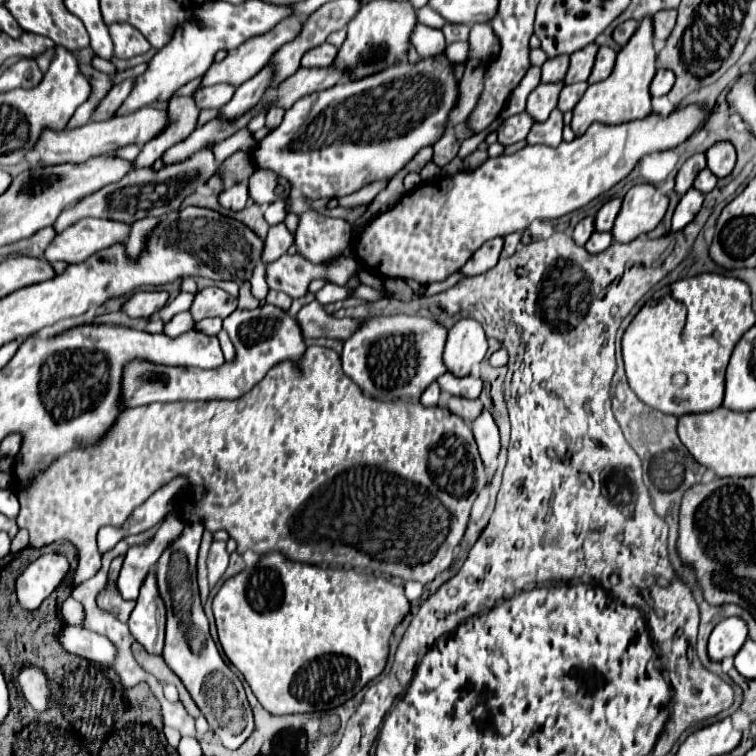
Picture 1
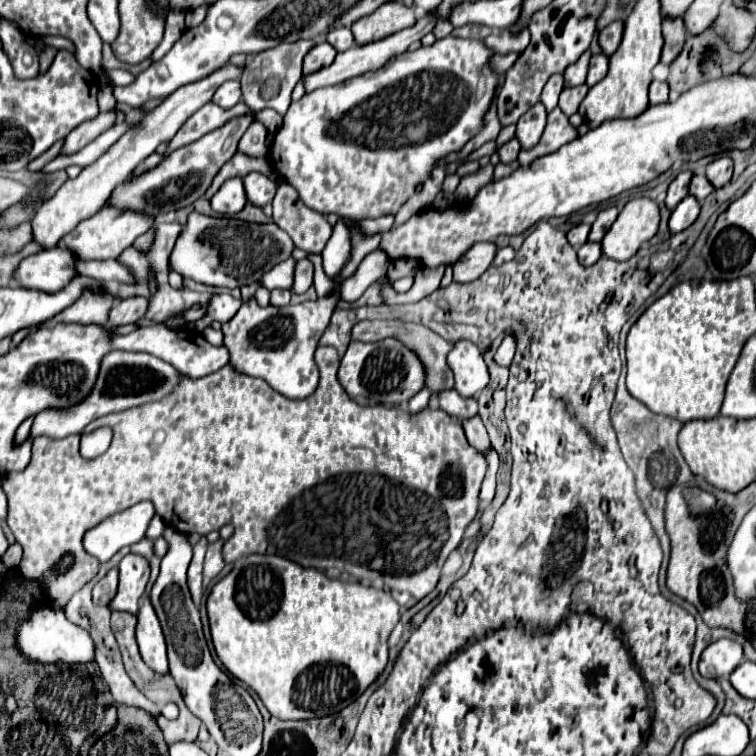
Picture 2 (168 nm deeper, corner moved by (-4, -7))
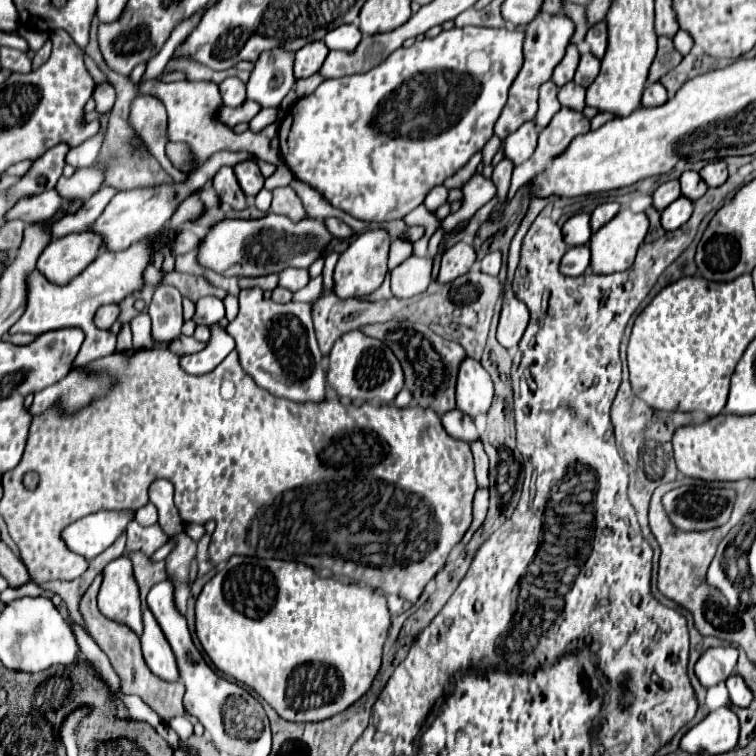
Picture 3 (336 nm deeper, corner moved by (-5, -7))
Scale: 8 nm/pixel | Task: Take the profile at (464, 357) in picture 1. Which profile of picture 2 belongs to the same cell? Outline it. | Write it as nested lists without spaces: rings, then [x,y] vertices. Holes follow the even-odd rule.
[[[457,340],[447,356],[447,364],[455,374],[455,390],[465,398],[475,396],[489,382],[483,354],[471,340]]]

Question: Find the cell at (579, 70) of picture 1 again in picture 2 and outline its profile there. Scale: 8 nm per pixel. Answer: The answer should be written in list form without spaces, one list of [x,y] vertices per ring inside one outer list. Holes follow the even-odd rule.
[[[587,50],[585,54],[581,54],[581,58],[569,66],[569,70],[563,72],[565,76],[565,86],[581,86],[585,84],[585,74],[589,70],[589,58],[591,58],[591,52]]]

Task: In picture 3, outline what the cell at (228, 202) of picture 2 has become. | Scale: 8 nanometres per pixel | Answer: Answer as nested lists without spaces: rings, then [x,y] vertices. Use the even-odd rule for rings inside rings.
[[[222,166],[222,170],[218,170],[218,174],[214,176],[214,190],[218,198],[234,210],[244,210],[248,206],[246,194],[242,194],[242,188],[238,186],[234,170],[230,166]]]

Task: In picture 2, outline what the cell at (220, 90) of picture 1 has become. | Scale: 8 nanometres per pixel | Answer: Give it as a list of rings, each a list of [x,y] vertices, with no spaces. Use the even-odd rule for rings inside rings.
[[[231,80],[231,82],[225,82],[217,88],[215,96],[213,96],[213,102],[221,108],[233,108],[237,102],[241,102],[241,86],[237,80]]]

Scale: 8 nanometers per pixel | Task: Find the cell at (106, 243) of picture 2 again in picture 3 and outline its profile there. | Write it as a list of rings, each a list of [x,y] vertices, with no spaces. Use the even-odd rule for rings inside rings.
[[[216,152],[212,154],[194,174],[190,174],[184,182],[172,182],[172,184],[158,184],[158,186],[148,186],[148,188],[134,188],[134,190],[124,190],[118,192],[110,204],[106,206],[106,210],[102,212],[102,216],[94,222],[94,232],[102,234],[104,238],[104,246],[102,250],[124,250],[130,244],[156,234],[158,230],[162,230],[162,226],[172,218],[172,214],[176,212],[176,206],[186,200],[190,194],[194,194],[202,184],[206,184],[206,180],[214,178],[214,174],[222,168],[222,166],[234,166],[240,160],[252,160],[250,152]]]

